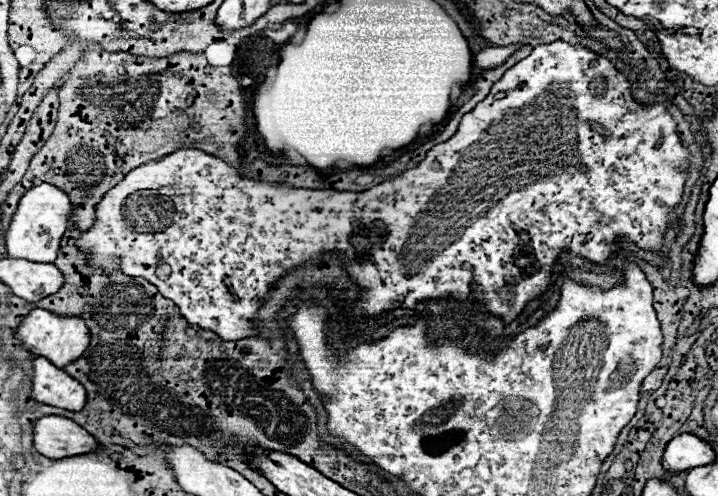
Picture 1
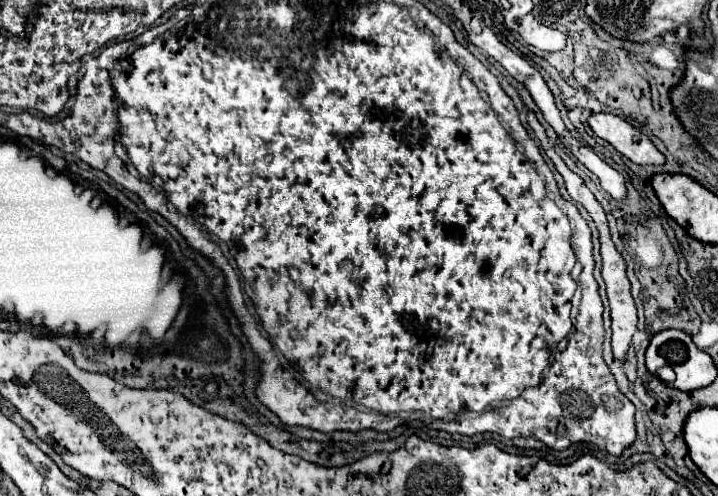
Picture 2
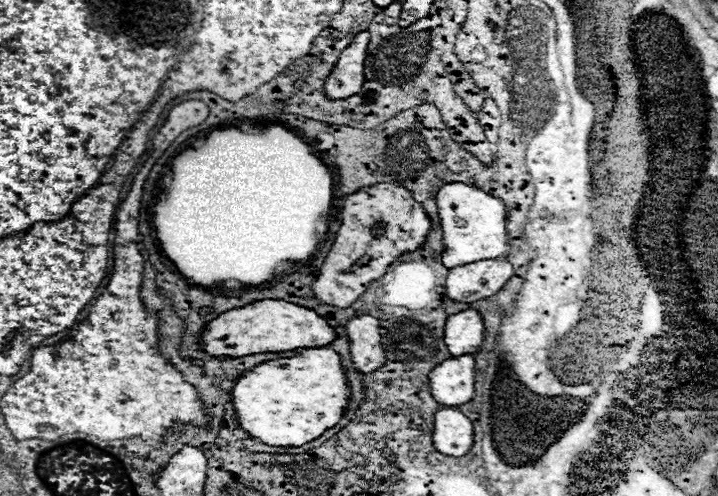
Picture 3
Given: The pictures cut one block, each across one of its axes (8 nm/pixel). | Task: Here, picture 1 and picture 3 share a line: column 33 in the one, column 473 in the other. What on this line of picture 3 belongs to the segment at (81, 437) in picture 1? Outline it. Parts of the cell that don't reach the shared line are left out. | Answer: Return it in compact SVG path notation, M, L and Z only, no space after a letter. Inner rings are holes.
M440 408L434 414L432 444L444 456L464 456L472 448L474 428L456 408Z

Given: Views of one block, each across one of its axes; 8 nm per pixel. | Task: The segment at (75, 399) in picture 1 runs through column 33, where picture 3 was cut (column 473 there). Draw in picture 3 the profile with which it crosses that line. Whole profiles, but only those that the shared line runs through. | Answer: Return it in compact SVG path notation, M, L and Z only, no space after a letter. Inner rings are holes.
M464 354L448 358L430 370L432 396L442 406L460 406L474 398L474 358Z

